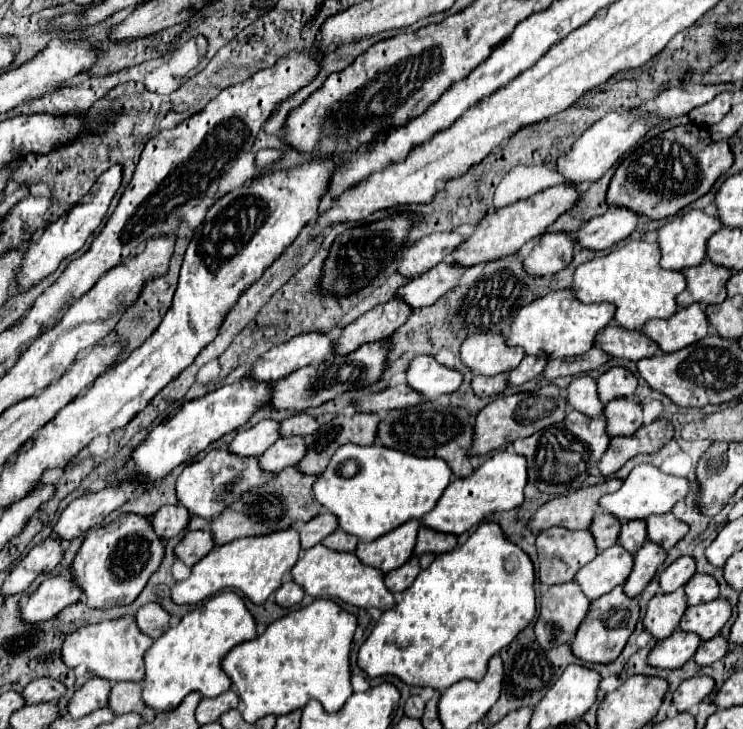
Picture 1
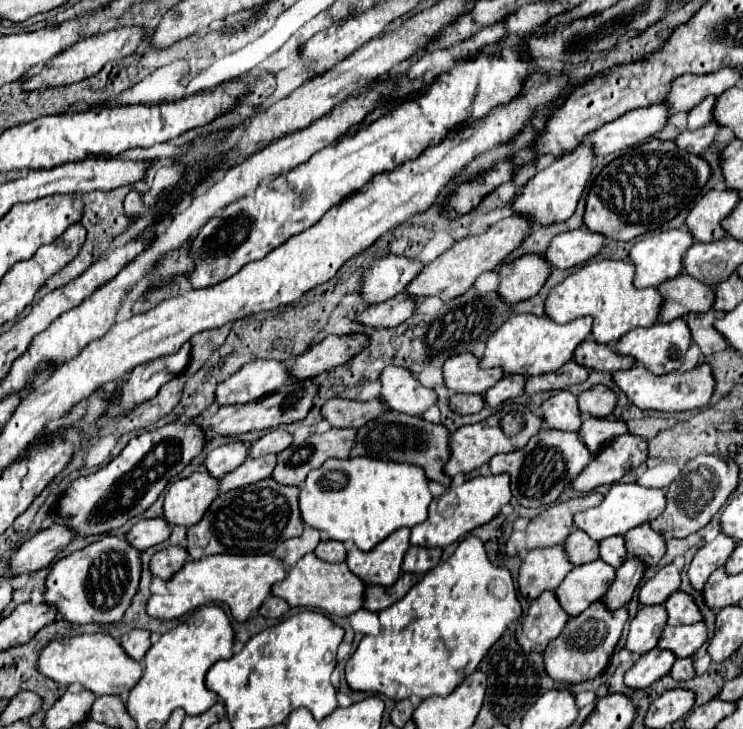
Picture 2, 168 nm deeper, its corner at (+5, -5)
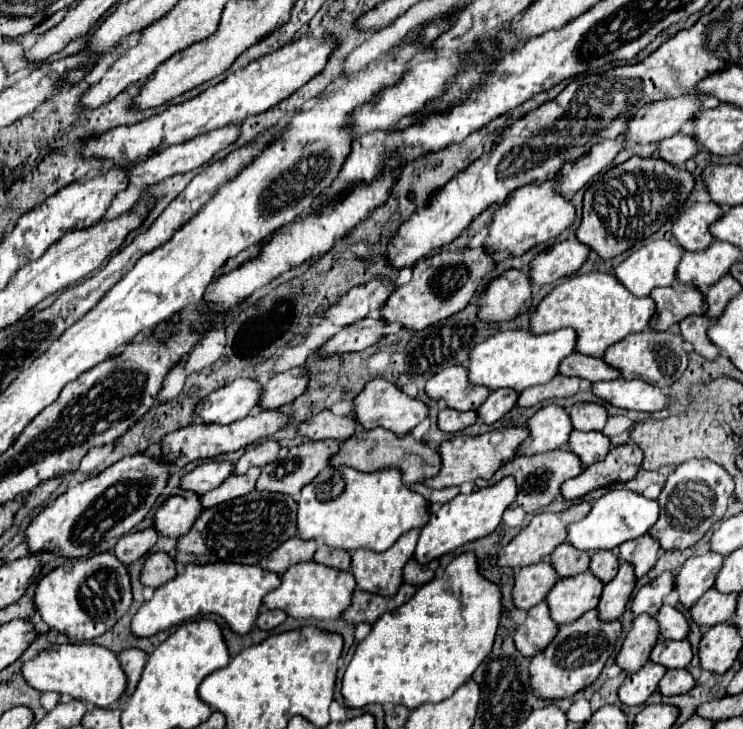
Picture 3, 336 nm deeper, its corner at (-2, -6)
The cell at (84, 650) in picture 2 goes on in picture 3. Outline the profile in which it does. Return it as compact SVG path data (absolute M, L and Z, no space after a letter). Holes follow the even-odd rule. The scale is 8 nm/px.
M89 642L59 644L57 648L43 650L37 658L23 664L23 676L33 688L41 692L55 690L101 708L115 706L127 690L127 674L123 672L119 658L109 648Z

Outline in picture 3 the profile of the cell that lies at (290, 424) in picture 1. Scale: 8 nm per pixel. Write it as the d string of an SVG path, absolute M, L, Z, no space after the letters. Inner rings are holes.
M269 438L253 448L249 448L237 462L235 462L235 470L233 474L245 474L251 466L265 466L269 462L273 462L277 458L281 450L281 444L275 438Z

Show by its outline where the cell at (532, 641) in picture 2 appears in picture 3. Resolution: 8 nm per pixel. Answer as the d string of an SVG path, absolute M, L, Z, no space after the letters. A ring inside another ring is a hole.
M539 602L527 612L525 622L515 630L513 640L523 656L535 656L553 642L557 632L559 626L551 618L549 606L545 602Z

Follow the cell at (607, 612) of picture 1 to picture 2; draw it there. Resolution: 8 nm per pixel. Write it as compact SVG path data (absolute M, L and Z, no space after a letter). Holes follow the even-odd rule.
M600 601L592 603L592 607L588 607L588 611L580 613L578 617L572 617L566 623L562 635L558 635L542 653L548 675L554 681L566 683L566 685L576 685L598 677L606 669L612 657L612 651L620 639L626 619L628 619L628 613L624 607L616 611L608 611Z

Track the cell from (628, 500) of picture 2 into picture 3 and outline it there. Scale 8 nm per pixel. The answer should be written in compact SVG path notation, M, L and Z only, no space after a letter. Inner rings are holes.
M615 488L611 492L607 492L605 496L601 496L597 502L593 502L591 512L575 522L567 526L567 540L579 548L579 550L587 550L587 552L595 552L595 550L613 550L619 544L623 544L625 540L633 540L643 536L659 518L659 502L657 500L649 500L643 494L637 494L633 490L627 488Z

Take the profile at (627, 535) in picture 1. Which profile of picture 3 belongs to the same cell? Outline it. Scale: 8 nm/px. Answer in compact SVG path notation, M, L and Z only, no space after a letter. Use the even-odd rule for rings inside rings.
M595 552L591 556L589 572L599 576L599 580L603 580L603 582L613 580L617 570L619 570L619 558L615 552Z

